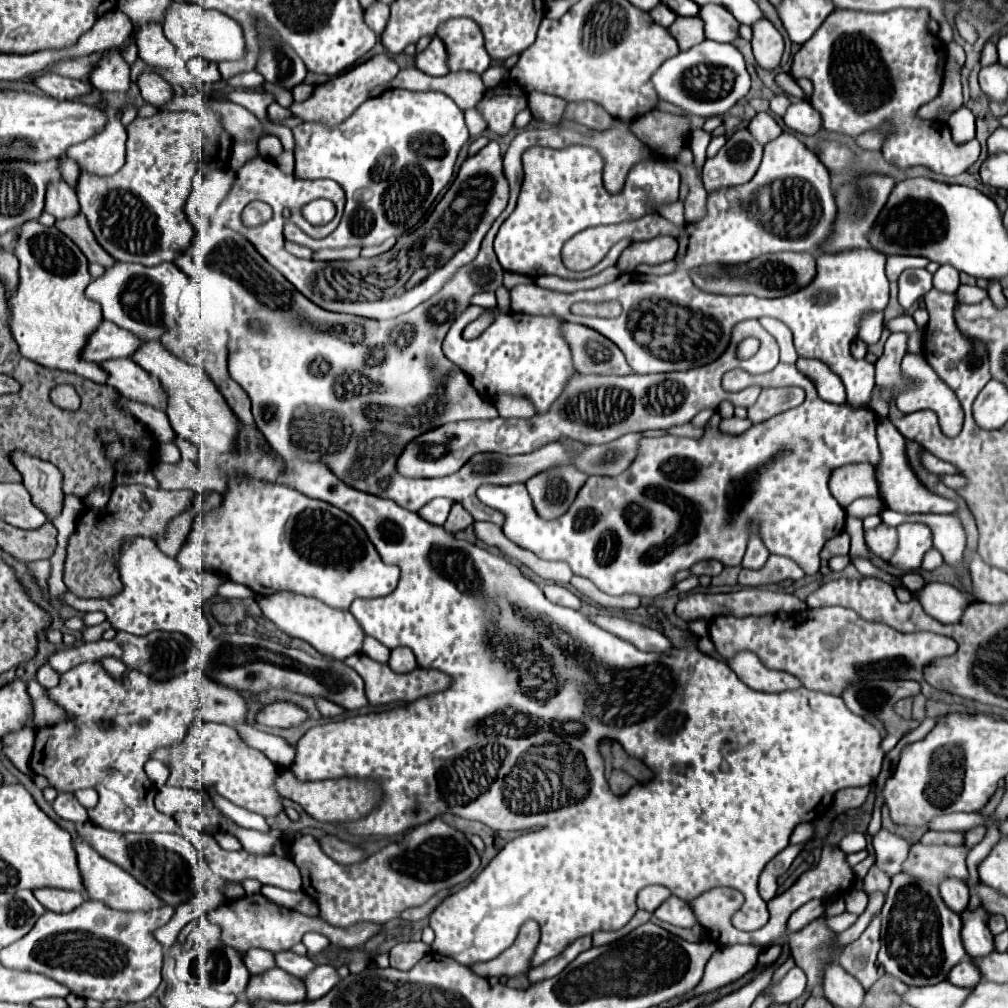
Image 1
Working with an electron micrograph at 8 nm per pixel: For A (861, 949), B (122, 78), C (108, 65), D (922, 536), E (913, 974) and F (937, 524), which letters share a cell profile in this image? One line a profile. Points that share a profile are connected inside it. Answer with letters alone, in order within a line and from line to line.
A
B C
D
E
F

